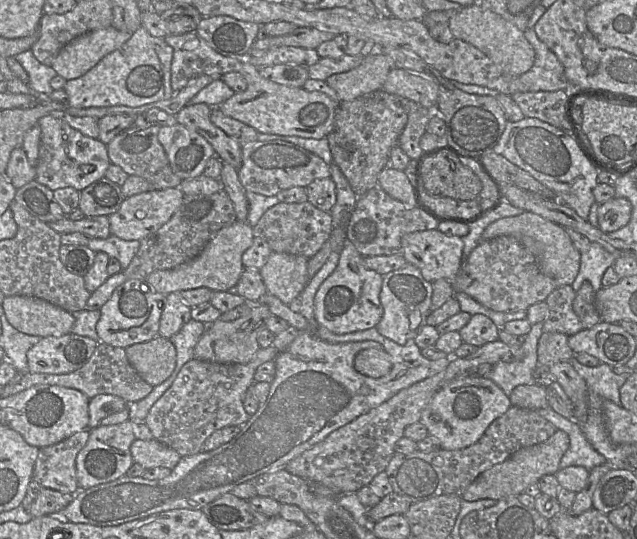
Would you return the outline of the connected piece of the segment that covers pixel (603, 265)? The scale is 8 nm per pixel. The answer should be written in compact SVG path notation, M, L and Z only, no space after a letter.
M591 242L587 252L581 253L579 273L572 283L577 292L584 282L589 282L597 292L602 288L601 280L605 271L612 267L616 257L603 249L599 244Z

